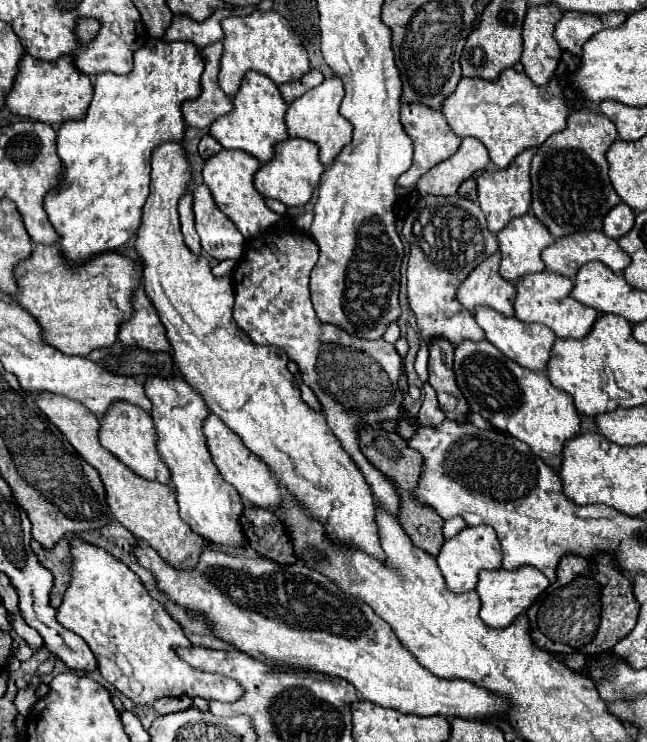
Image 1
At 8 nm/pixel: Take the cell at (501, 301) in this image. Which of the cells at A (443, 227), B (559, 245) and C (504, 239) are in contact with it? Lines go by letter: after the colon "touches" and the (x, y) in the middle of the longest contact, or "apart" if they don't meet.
A: touches (463, 280)
B: apart
C: touches (499, 271)

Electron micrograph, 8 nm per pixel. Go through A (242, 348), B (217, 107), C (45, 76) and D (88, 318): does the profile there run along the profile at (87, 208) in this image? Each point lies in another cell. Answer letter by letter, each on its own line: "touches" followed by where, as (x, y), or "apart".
A: touches (149, 178)
B: touches (199, 86)
C: touches (87, 107)
D: touches (84, 262)

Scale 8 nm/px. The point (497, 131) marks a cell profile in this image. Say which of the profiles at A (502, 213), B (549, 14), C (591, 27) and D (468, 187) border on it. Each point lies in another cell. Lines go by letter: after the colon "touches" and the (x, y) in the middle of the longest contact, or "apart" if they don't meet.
A: touches (514, 158)
B: touches (534, 82)
C: apart
D: apart

